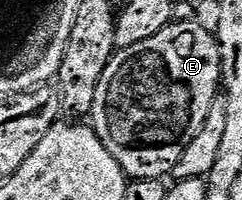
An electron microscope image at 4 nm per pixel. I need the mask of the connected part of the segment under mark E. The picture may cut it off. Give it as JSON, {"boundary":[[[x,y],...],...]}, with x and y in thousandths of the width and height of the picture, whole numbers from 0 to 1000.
{"boundary":[[[723,100],[682,130],[645,180],[612,180],[545,240],[475,245],[430,380],[413,380],[397,440],[397,500],[368,585],[397,680],[463,760],[479,820],[496,820],[525,895],[574,890],[682,895],[727,840],[744,780],[810,700],[860,600],[860,560],[905,485],[917,430],[917,245],[897,185],[868,170],[818,110]]]}

